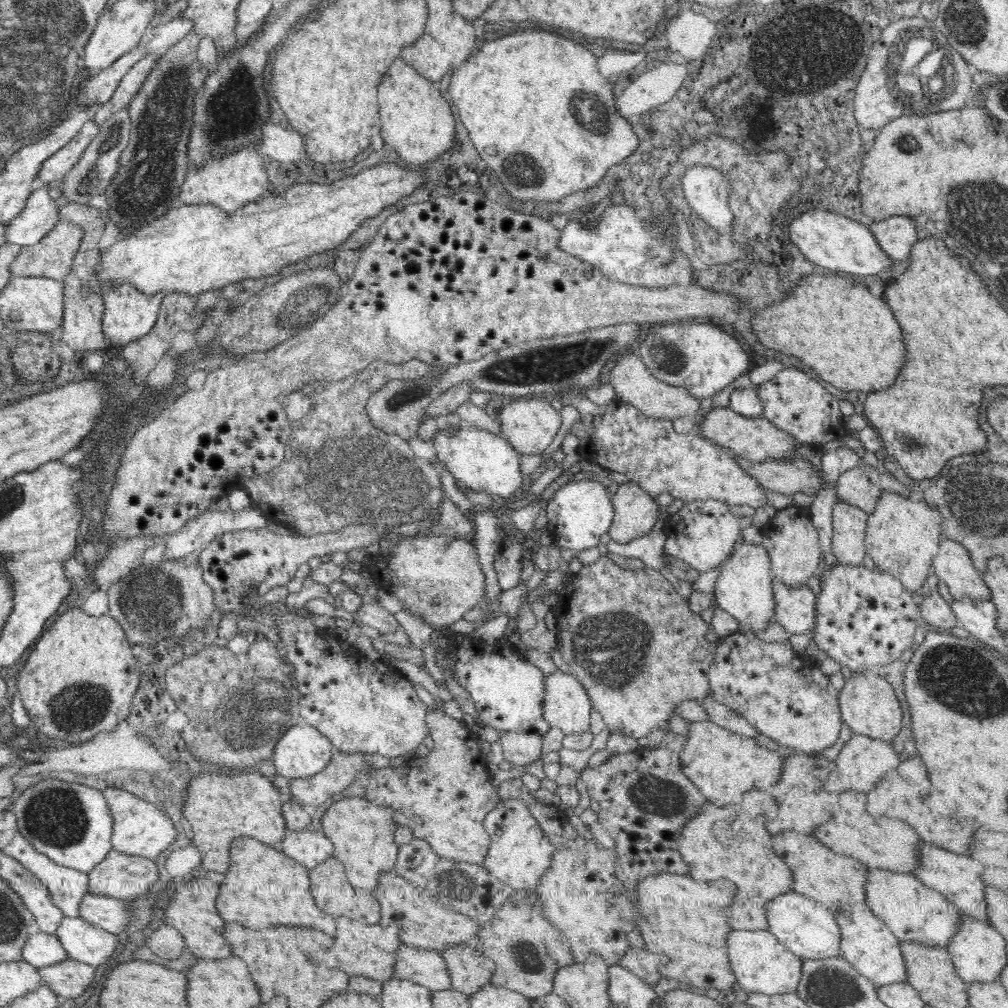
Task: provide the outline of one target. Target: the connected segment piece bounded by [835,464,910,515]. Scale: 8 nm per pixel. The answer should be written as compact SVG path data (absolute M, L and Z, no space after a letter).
M861 465L843 472L836 483L837 501L857 506L867 515L874 512L883 491L892 491L908 496L910 489L881 468Z

